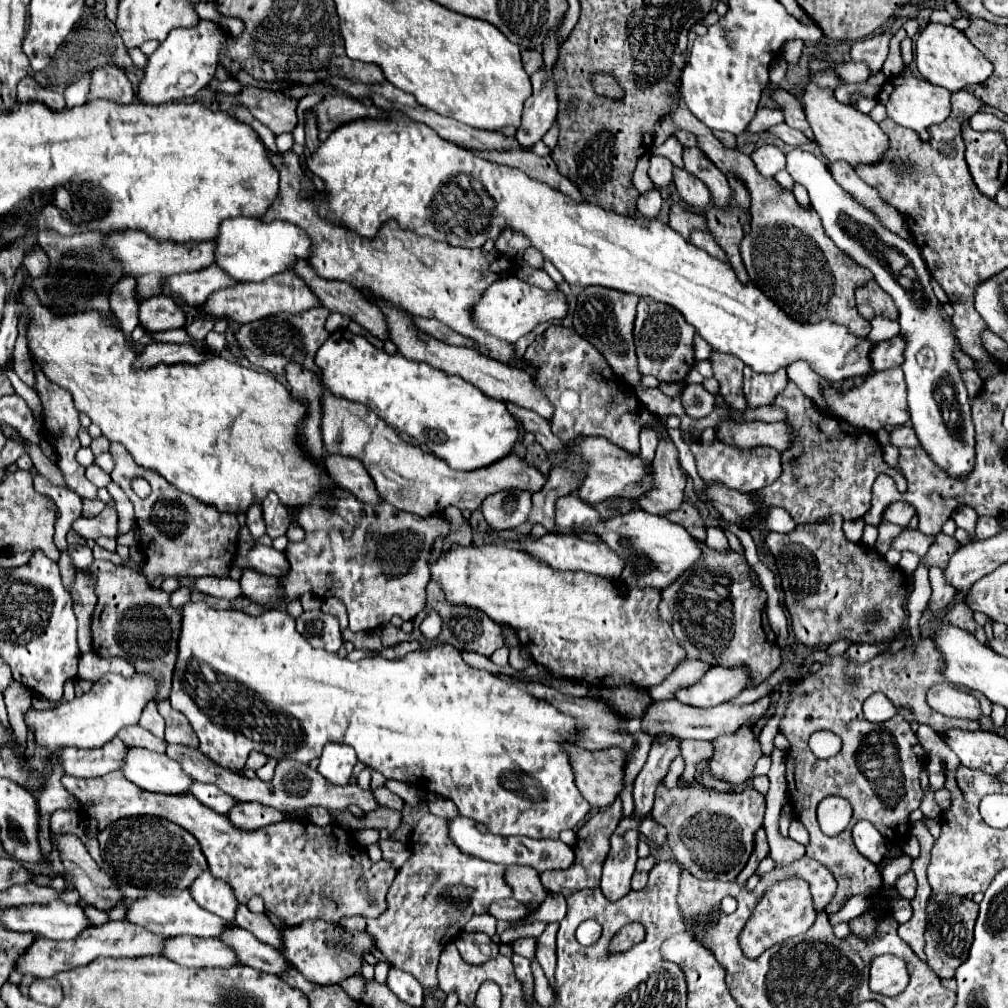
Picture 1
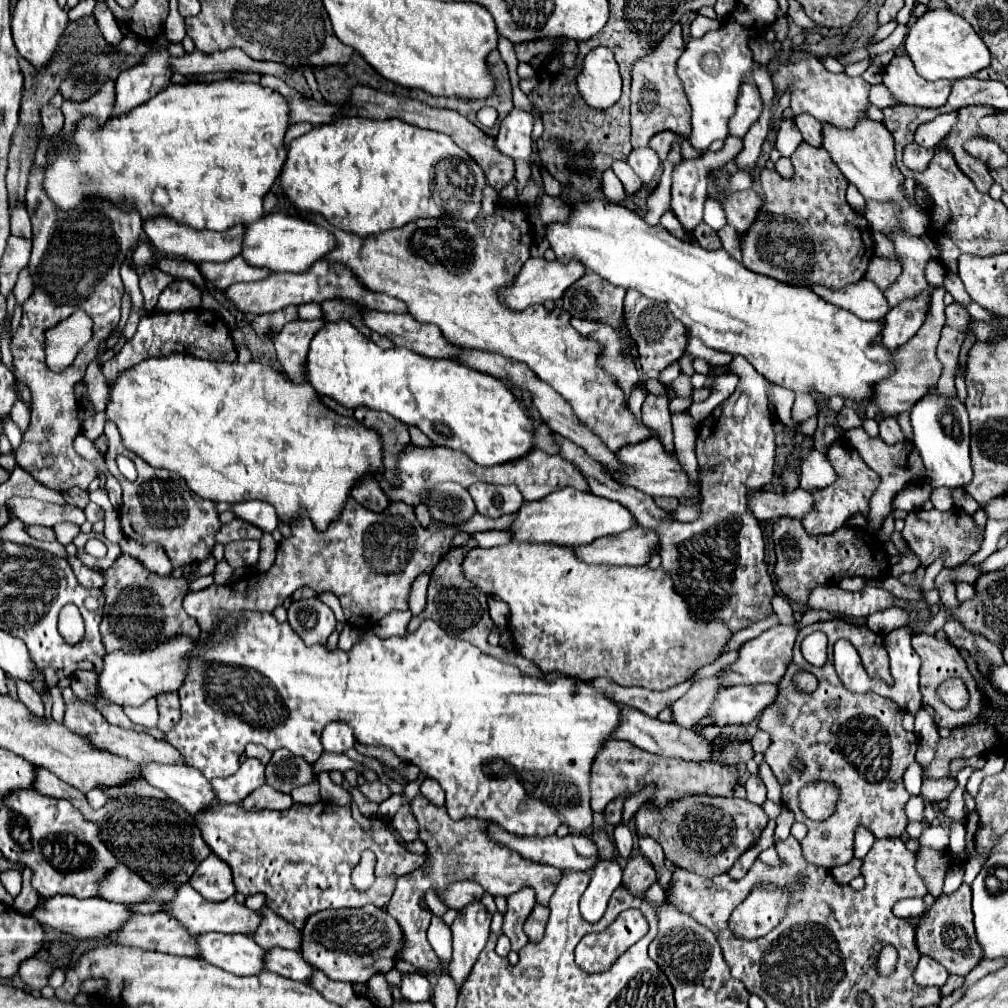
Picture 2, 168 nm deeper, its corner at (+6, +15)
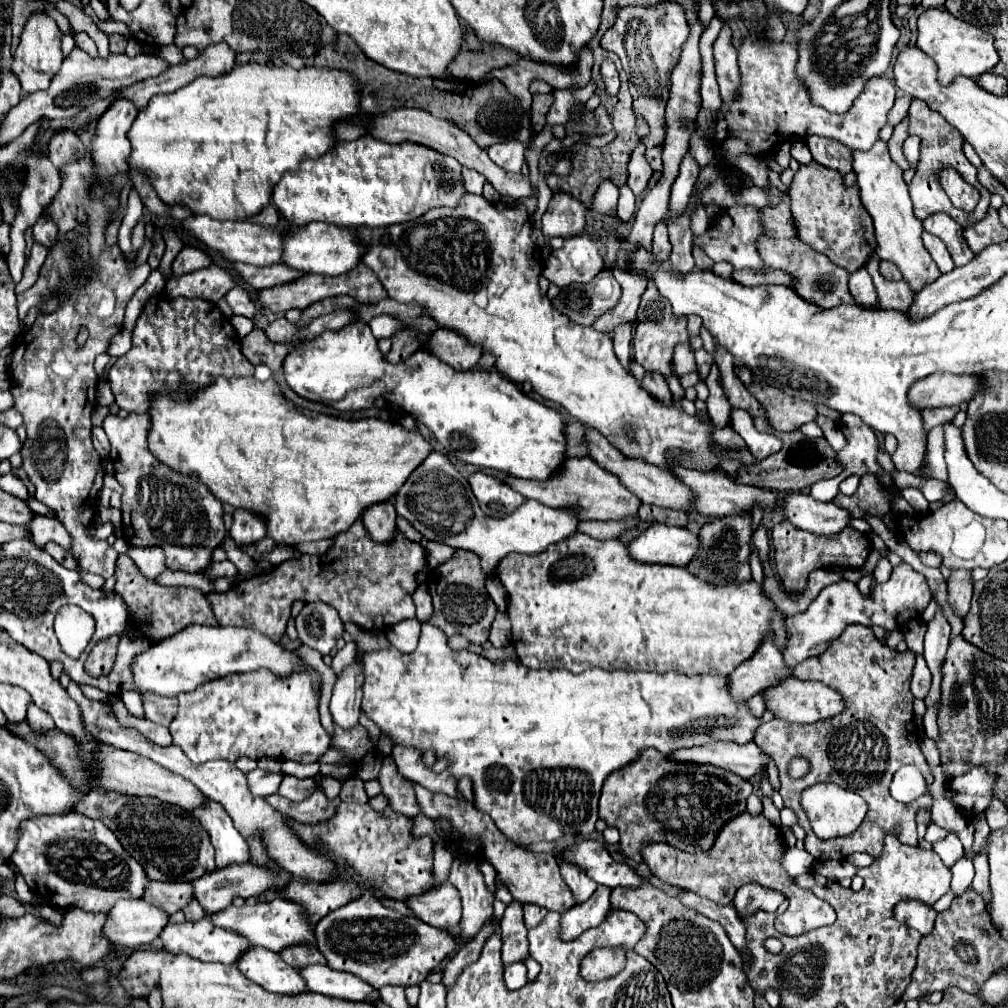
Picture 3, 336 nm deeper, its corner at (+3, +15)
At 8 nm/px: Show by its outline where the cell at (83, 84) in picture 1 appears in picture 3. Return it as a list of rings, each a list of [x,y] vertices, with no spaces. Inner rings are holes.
[[[31,156],[29,158],[29,168],[25,174],[25,186],[21,190],[21,200],[19,200],[19,214],[13,220],[11,226],[11,252],[7,256],[7,264],[12,280],[19,282],[23,276],[23,266],[25,266],[25,230],[29,226],[33,226],[45,212],[45,208],[49,208],[51,200],[55,198],[55,194],[59,192],[61,186],[61,176],[55,170],[55,166],[49,162],[47,156]]]

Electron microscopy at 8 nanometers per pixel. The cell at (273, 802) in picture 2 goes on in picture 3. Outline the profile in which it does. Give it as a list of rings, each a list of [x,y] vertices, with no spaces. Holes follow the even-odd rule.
[[[315,790],[309,798],[305,798],[303,802],[291,802],[279,794],[267,796],[269,804],[273,808],[277,808],[283,816],[293,818],[297,822],[303,824],[319,824],[319,822],[327,822],[329,818],[335,816],[337,806],[329,804],[329,800],[323,796],[321,790]]]

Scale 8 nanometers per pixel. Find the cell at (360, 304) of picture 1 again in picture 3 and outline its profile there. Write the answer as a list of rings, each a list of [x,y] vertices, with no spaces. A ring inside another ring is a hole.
[[[441,328],[439,332],[429,334],[427,350],[455,370],[471,370],[473,366],[477,366],[483,352],[479,344],[467,342],[463,334],[449,328]]]

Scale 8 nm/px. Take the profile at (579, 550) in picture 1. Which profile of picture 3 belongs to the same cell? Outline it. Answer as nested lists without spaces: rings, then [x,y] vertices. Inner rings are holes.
[[[655,524],[645,530],[637,540],[633,540],[627,548],[631,556],[639,562],[687,568],[699,550],[699,538],[687,528]]]

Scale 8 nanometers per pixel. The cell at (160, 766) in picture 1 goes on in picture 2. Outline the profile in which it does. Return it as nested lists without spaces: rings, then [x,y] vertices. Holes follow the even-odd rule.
[[[144,762],[140,764],[142,776],[154,788],[160,788],[174,802],[186,808],[190,814],[196,814],[200,808],[214,804],[214,792],[208,780],[200,774],[200,770],[176,762],[176,764],[158,764]]]

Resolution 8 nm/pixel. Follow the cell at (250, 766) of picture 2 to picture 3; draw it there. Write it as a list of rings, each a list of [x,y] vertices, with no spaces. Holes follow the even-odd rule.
[[[261,768],[247,774],[249,788],[251,788],[251,792],[255,796],[271,796],[271,794],[275,794],[281,780],[283,780],[281,774],[271,774],[271,772],[265,772]]]

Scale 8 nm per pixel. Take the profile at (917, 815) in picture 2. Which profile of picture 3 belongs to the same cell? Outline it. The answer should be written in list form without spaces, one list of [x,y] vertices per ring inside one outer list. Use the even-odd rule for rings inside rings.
[[[931,824],[931,826],[927,826],[927,834],[925,834],[925,840],[927,842],[931,842],[931,844],[935,844],[935,842],[939,842],[939,840],[943,840],[947,836],[947,830],[943,830],[943,828],[939,828],[937,824]]]

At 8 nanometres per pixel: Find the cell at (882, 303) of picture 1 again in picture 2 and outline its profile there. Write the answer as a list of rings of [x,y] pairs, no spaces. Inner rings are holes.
[[[872,258],[868,272],[866,272],[866,278],[872,280],[882,292],[886,292],[900,274],[902,274],[902,268],[898,264],[890,264],[888,260]]]

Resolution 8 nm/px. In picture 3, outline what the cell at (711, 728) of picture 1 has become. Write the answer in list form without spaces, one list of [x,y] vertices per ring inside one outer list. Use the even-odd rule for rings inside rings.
[[[795,678],[791,684],[783,684],[783,688],[773,688],[763,694],[767,698],[767,708],[773,710],[777,718],[797,724],[827,720],[845,710],[843,696],[823,682],[803,682]]]

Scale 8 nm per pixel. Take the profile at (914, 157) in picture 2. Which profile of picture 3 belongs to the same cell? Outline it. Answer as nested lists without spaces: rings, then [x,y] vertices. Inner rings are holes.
[[[913,100],[911,106],[909,106],[909,112],[907,112],[907,120],[909,120],[909,136],[919,136],[921,138],[921,160],[917,164],[917,172],[909,184],[909,196],[911,196],[911,202],[913,202],[913,214],[919,218],[919,220],[925,220],[931,212],[945,212],[949,214],[956,222],[959,222],[960,226],[967,228],[971,224],[975,224],[977,220],[983,218],[983,210],[989,208],[989,198],[991,194],[981,188],[981,184],[975,180],[975,166],[969,164],[969,160],[963,156],[963,138],[959,136],[959,132],[955,132],[955,128],[951,128],[951,124],[947,124],[937,112],[929,110],[927,104],[923,104],[921,100]],[[945,168],[955,168],[963,180],[971,186],[975,186],[981,194],[975,210],[971,214],[966,214],[964,211],[957,209],[951,204],[944,190],[937,182],[937,174]]]

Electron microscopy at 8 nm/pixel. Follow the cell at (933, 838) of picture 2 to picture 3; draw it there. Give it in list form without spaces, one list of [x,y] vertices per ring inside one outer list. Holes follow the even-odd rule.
[[[949,832],[945,840],[941,840],[941,842],[935,844],[935,852],[941,856],[941,860],[943,860],[943,864],[945,864],[947,868],[951,868],[951,866],[953,866],[959,858],[963,858],[963,854],[965,854],[959,838],[957,838],[953,832]]]

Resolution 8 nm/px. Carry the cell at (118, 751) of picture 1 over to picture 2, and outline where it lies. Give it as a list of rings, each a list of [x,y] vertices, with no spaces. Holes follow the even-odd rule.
[[[70,702],[66,704],[66,714],[64,714],[64,726],[70,728],[74,734],[80,734],[80,736],[88,736],[86,740],[100,748],[100,750],[106,750],[106,752],[112,752],[114,756],[120,756],[120,758],[126,758],[130,762],[144,762],[144,760],[156,760],[156,762],[184,762],[184,758],[180,756],[180,752],[176,752],[176,748],[172,748],[172,744],[168,744],[166,740],[154,740],[150,734],[146,732],[136,732],[136,730],[126,730],[126,728],[120,728],[120,726],[112,726],[106,722],[106,718],[96,712],[94,708],[88,708],[88,704],[76,704],[76,702]]]

